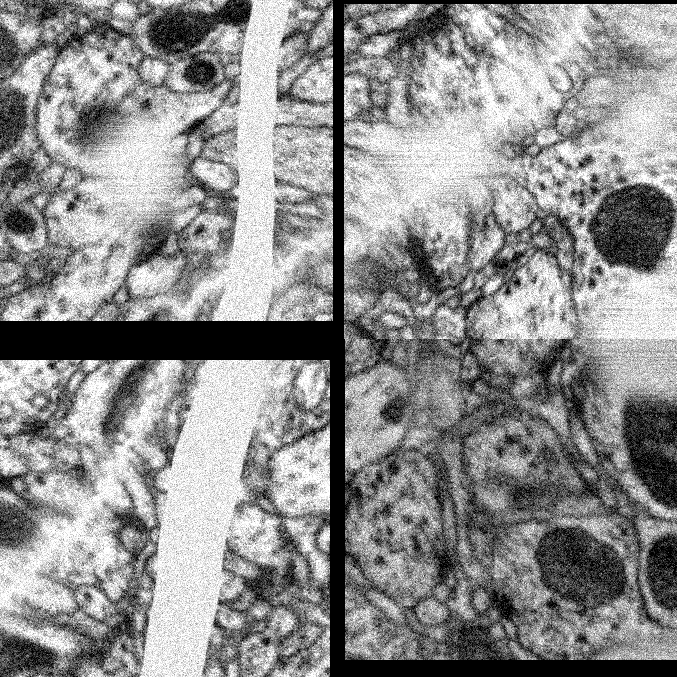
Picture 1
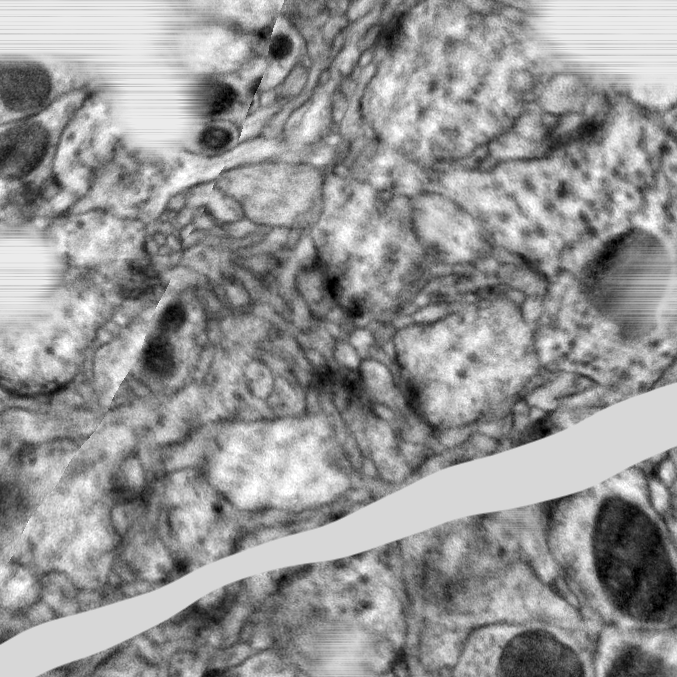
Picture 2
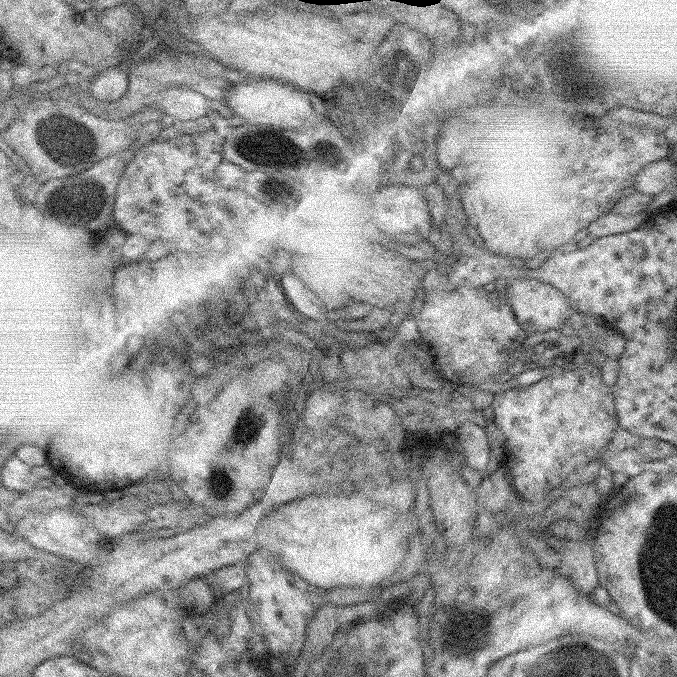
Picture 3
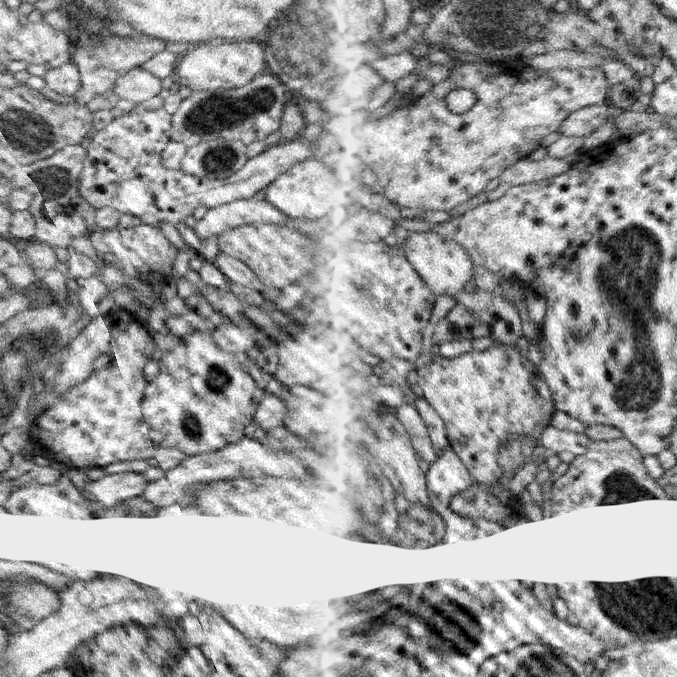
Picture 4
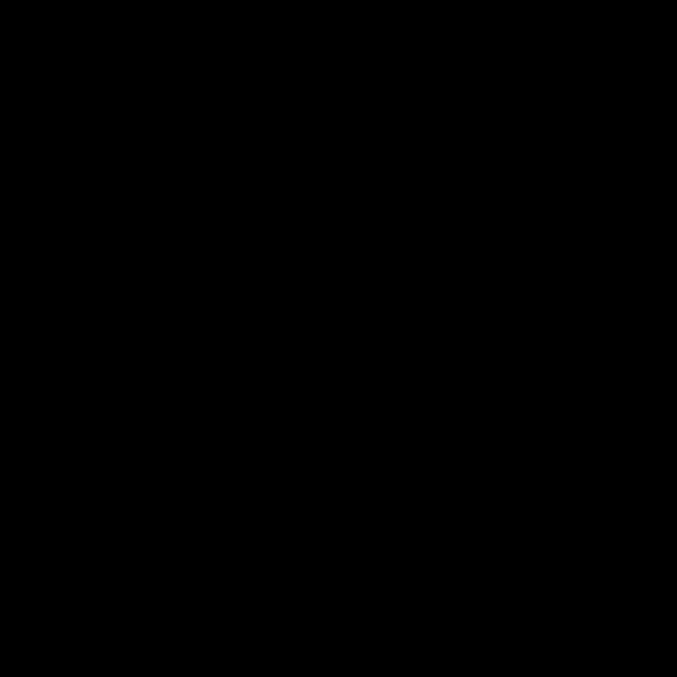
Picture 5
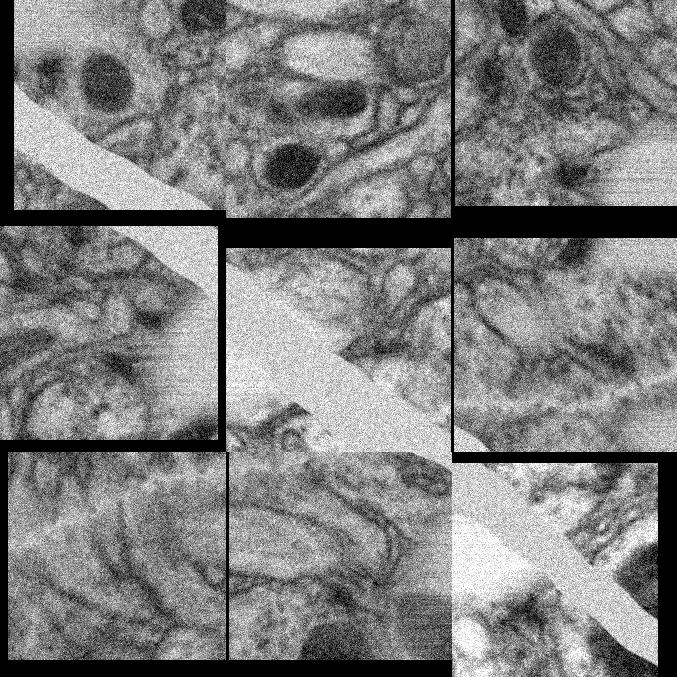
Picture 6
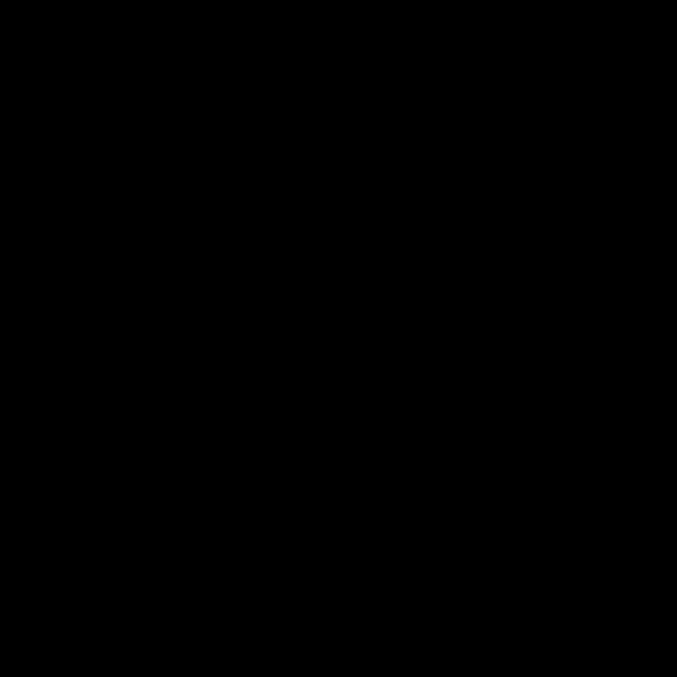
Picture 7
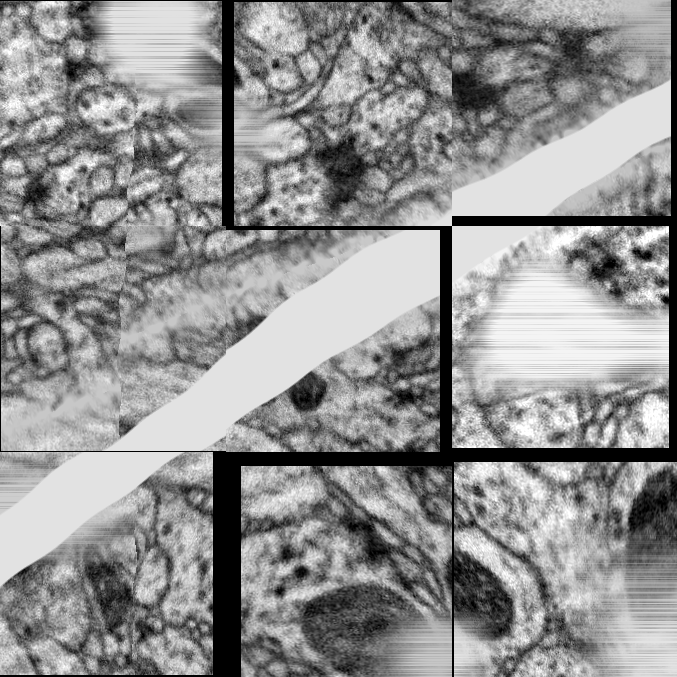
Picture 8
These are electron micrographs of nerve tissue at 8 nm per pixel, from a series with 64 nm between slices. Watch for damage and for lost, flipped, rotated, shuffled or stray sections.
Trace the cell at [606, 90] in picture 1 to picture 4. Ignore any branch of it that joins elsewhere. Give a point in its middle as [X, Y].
[585, 121]

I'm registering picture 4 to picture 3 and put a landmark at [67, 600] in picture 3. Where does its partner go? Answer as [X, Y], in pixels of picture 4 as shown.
[58, 612]

